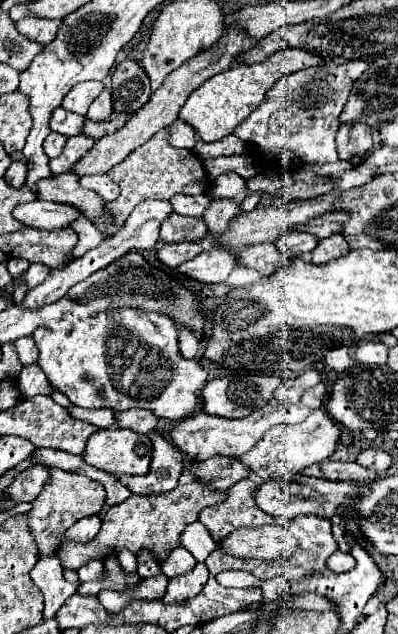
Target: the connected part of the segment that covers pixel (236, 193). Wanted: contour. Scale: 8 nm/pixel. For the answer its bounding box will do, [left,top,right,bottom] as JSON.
[214,171,248,201]

